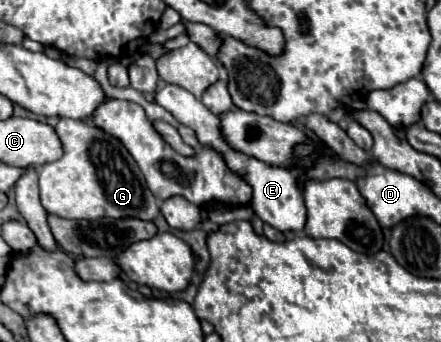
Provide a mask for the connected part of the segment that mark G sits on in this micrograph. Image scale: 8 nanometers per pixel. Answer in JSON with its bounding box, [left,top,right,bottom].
[40,118,160,222]

